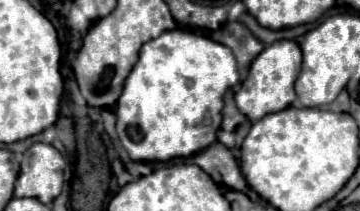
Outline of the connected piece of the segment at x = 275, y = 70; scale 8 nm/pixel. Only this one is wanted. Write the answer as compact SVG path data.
M283 39L275 41L267 49L263 49L257 59L251 63L249 75L241 85L241 91L235 95L235 103L243 115L247 115L249 121L257 121L269 113L277 113L281 109L287 109L295 101L295 89L293 83L301 69L301 49L295 41Z

